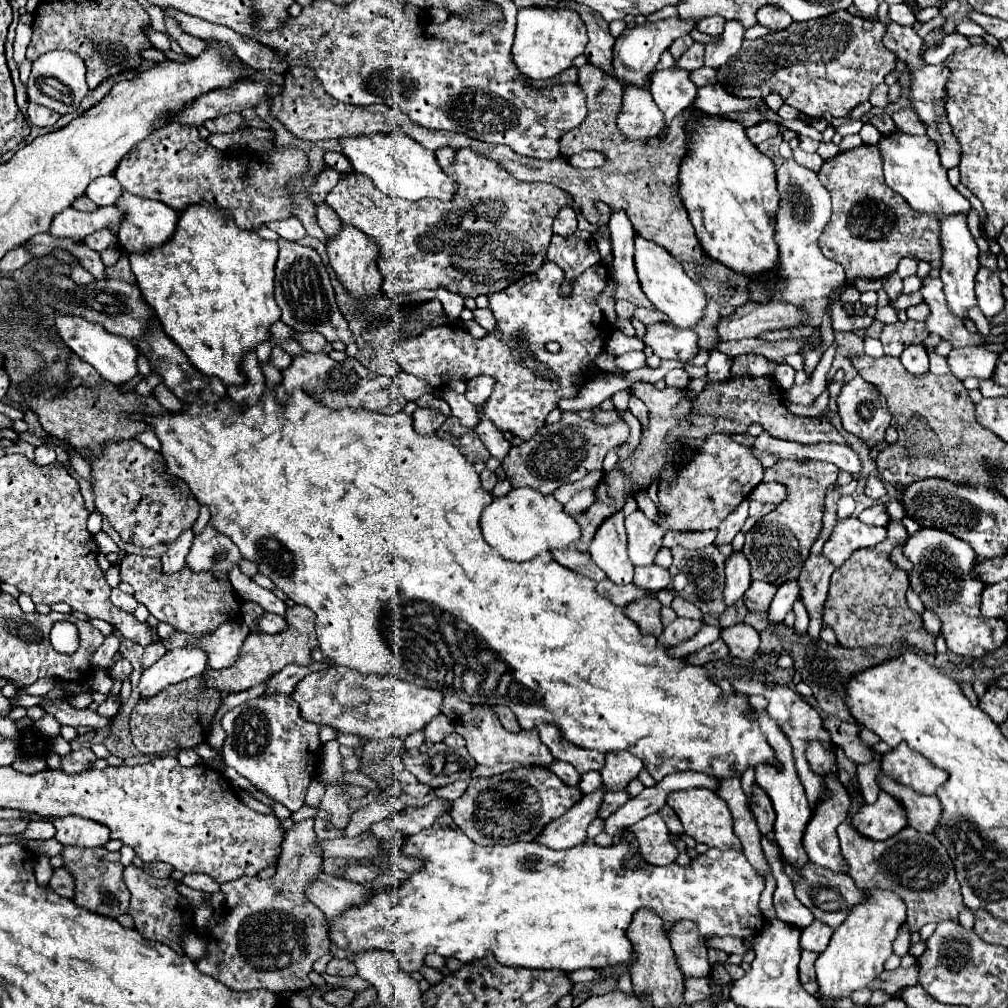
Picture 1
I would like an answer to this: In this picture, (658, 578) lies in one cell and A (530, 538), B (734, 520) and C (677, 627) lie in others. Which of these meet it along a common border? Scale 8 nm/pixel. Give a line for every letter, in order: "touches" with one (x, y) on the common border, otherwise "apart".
A: apart
B: apart
C: apart

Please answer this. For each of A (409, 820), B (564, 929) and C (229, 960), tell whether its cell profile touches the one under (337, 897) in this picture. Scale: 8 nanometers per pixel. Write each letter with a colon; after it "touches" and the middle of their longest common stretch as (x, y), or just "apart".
A: apart
B: touches (350, 907)
C: touches (309, 898)

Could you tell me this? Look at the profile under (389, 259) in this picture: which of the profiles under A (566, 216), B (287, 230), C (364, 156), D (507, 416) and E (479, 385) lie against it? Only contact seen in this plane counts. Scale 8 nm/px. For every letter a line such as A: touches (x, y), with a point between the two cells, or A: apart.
A: touches (556, 215)
B: apart
C: touches (409, 200)
D: touches (517, 280)
E: apart

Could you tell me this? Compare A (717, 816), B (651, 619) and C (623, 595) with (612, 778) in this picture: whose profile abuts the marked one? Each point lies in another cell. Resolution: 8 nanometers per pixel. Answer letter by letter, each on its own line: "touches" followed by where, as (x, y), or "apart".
A: apart
B: apart
C: apart

